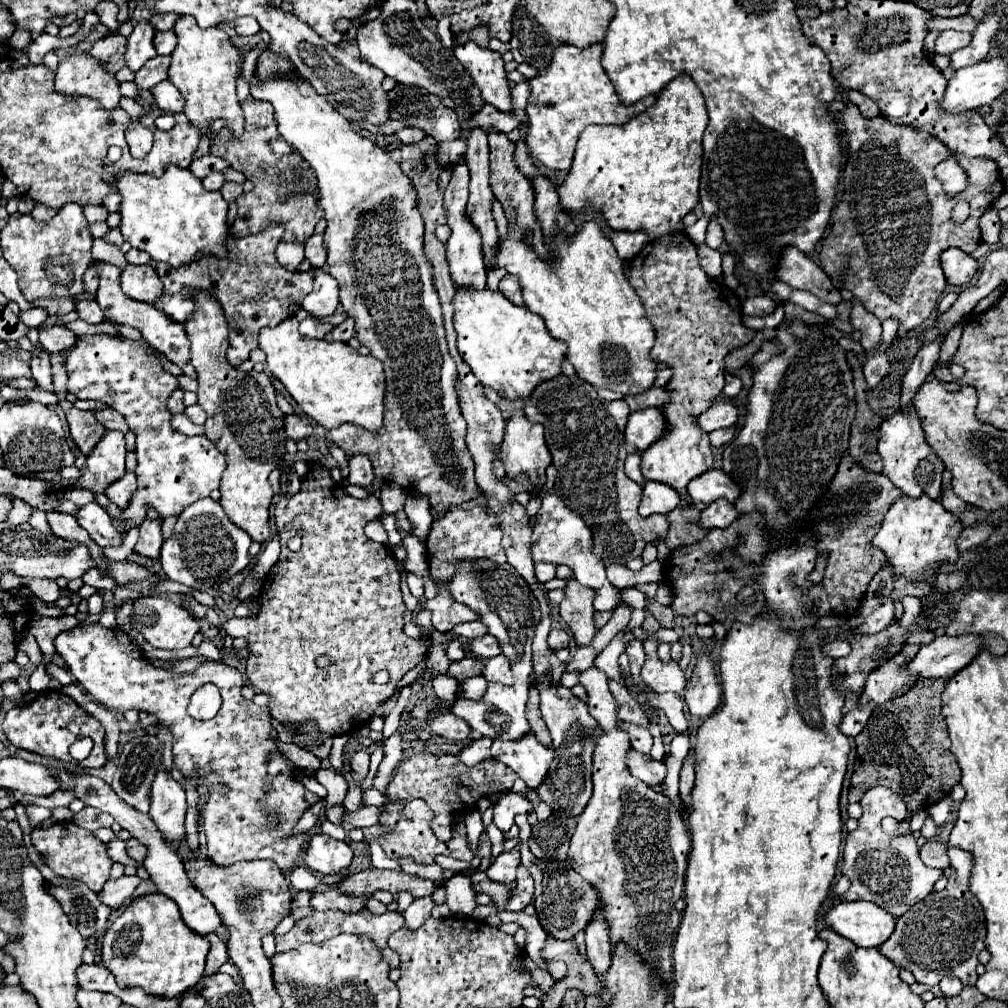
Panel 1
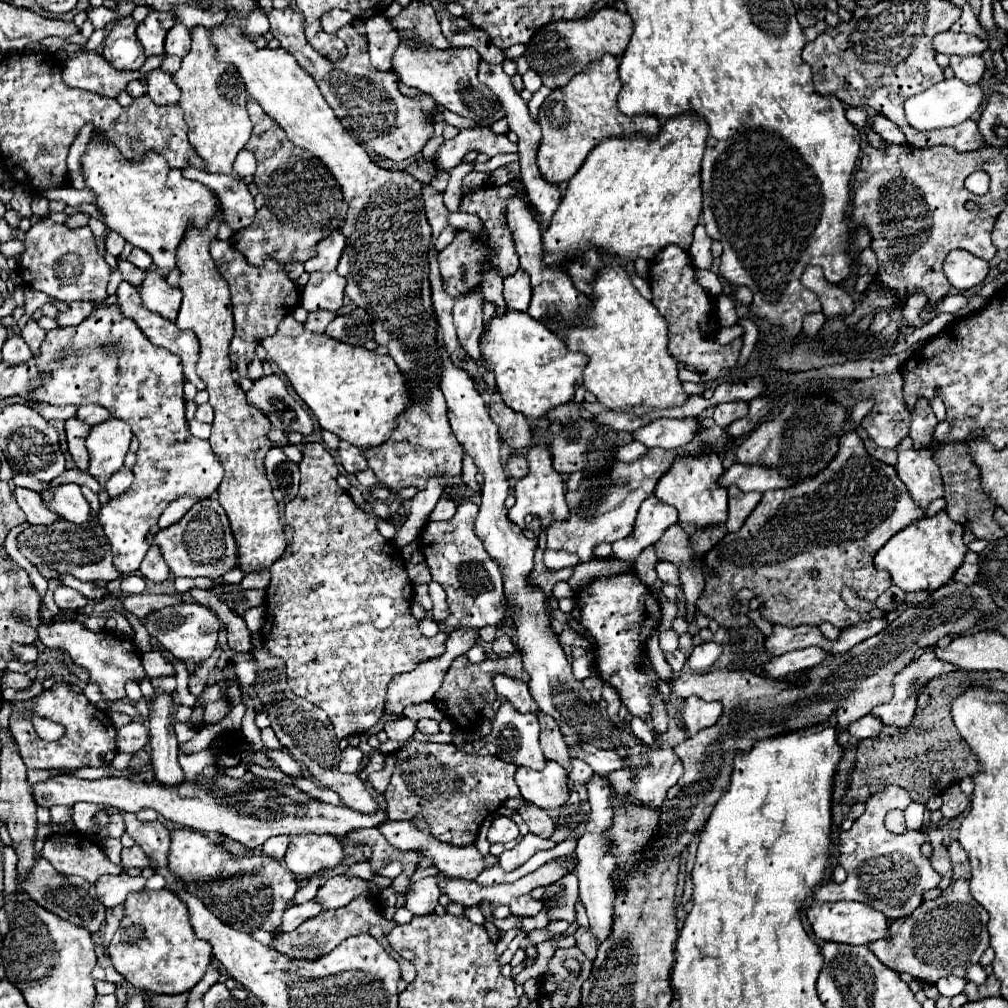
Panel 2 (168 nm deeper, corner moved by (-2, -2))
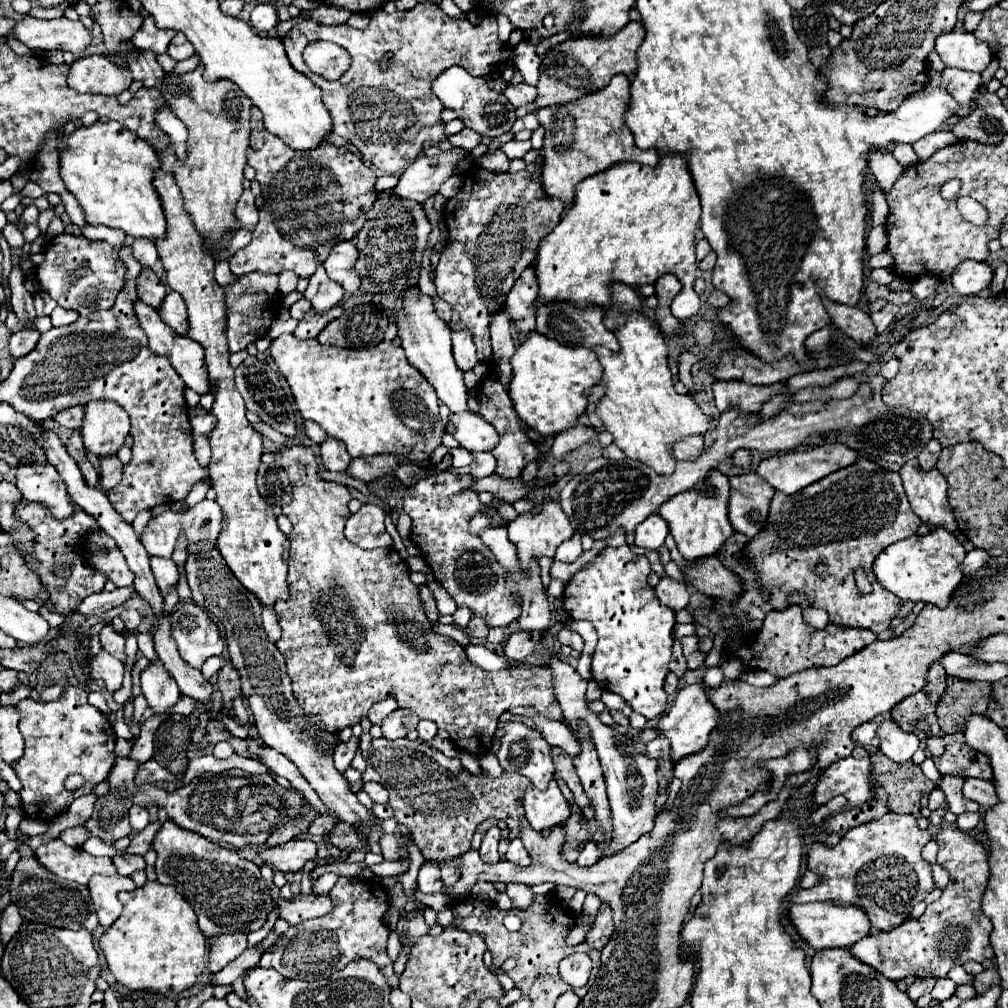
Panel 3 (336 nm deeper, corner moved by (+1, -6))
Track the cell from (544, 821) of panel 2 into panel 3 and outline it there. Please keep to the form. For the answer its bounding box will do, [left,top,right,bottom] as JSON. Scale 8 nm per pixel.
[363,737,529,861]

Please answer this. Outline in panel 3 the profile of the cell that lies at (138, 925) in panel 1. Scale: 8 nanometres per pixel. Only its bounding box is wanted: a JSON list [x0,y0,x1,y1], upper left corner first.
[99,881,207,997]

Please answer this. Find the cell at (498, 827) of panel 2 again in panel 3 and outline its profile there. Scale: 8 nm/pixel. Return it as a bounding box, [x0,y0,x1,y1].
[479,827,501,863]

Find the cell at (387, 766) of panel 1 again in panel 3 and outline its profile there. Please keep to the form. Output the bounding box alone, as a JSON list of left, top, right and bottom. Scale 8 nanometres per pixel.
[381,709,419,739]

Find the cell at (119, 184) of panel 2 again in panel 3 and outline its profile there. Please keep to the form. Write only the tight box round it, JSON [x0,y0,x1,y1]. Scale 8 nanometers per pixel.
[59,121,167,241]

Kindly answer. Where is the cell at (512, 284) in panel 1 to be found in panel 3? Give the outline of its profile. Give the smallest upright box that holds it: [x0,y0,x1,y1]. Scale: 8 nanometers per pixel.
[505,267,537,341]

